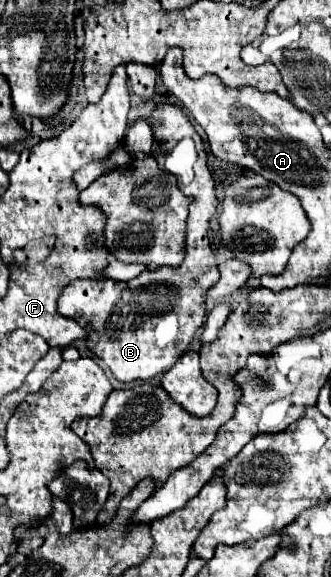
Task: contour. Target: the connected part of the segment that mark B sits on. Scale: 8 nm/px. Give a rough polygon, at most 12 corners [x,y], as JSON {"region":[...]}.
{"region":[[175,105],[153,109],[155,157],[195,141],[181,267],[75,279],[57,313],[121,383],[173,367],[219,279],[203,141]]}

